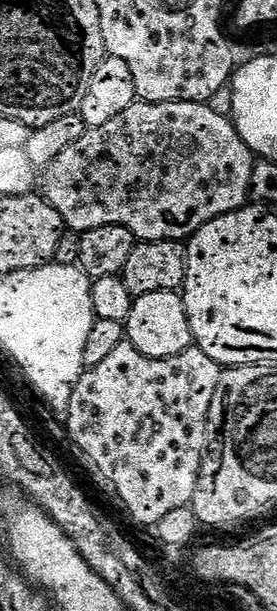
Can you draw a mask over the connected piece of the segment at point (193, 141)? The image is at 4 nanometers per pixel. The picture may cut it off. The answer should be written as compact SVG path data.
M135 100L128 108L124 108L124 112L112 116L112 120L99 126L89 127L78 140L68 144L68 148L64 148L64 152L60 152L60 156L56 156L56 160L52 160L50 166L45 167L43 174L46 175L43 178L41 175L40 178L41 197L45 198L48 204L52 204L52 208L56 208L56 212L60 212L63 227L70 232L85 232L101 226L123 226L128 228L128 232L134 234L138 242L171 242L189 239L190 235L195 234L204 224L247 205L248 199L251 197L250 180L254 171L256 155L250 151L248 144L244 144L244 140L240 140L234 123L230 121L229 117L223 111L221 114L220 111L213 110L212 107L213 105L205 102L144 102Z

